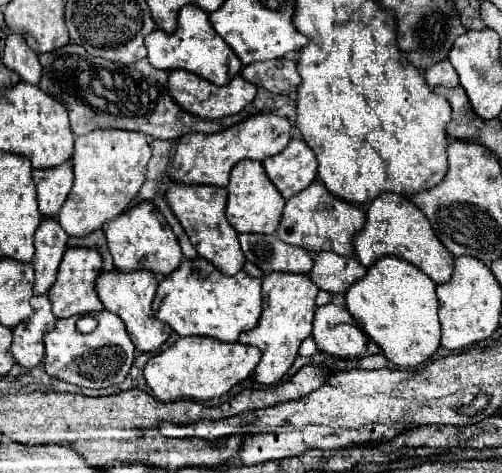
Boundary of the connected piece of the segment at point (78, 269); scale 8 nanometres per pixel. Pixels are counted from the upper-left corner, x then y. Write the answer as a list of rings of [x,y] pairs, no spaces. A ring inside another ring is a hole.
[[[68,248],[58,268],[58,278],[54,286],[48,290],[48,298],[52,302],[52,312],[56,318],[70,318],[70,316],[88,316],[104,310],[94,282],[102,272],[102,256],[92,248]]]

